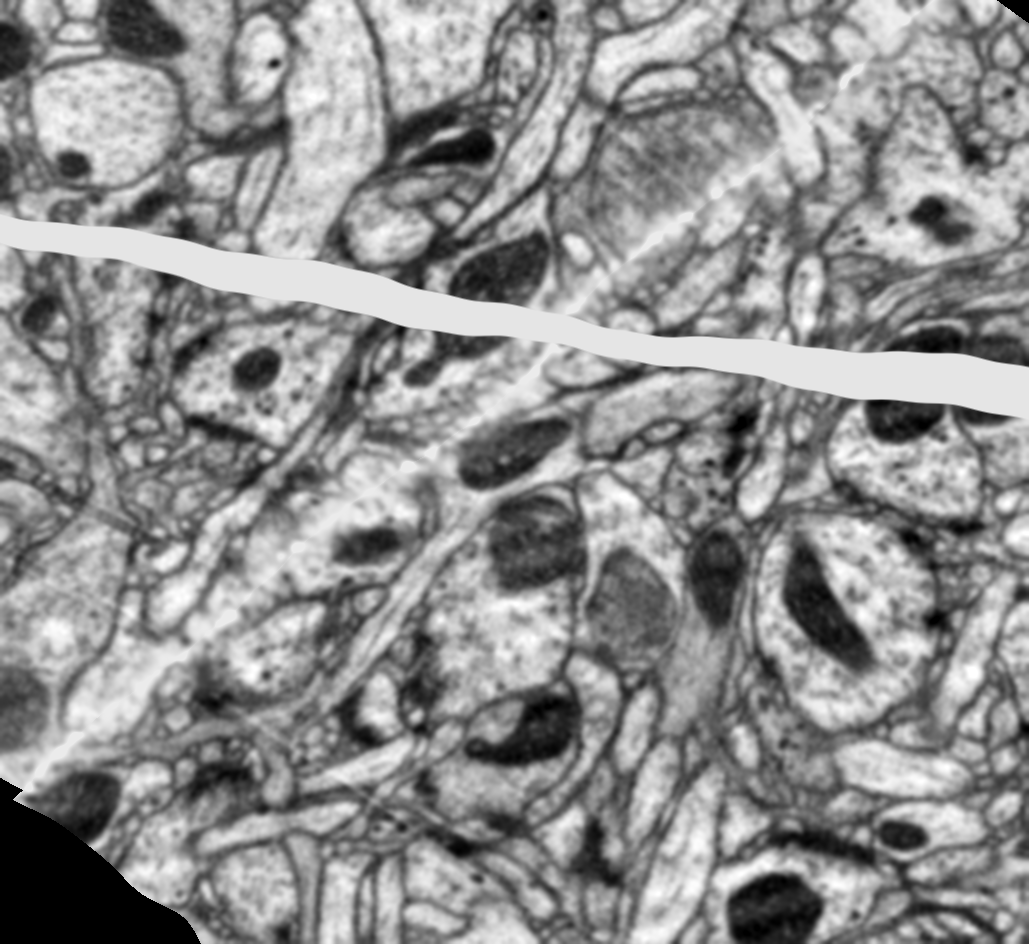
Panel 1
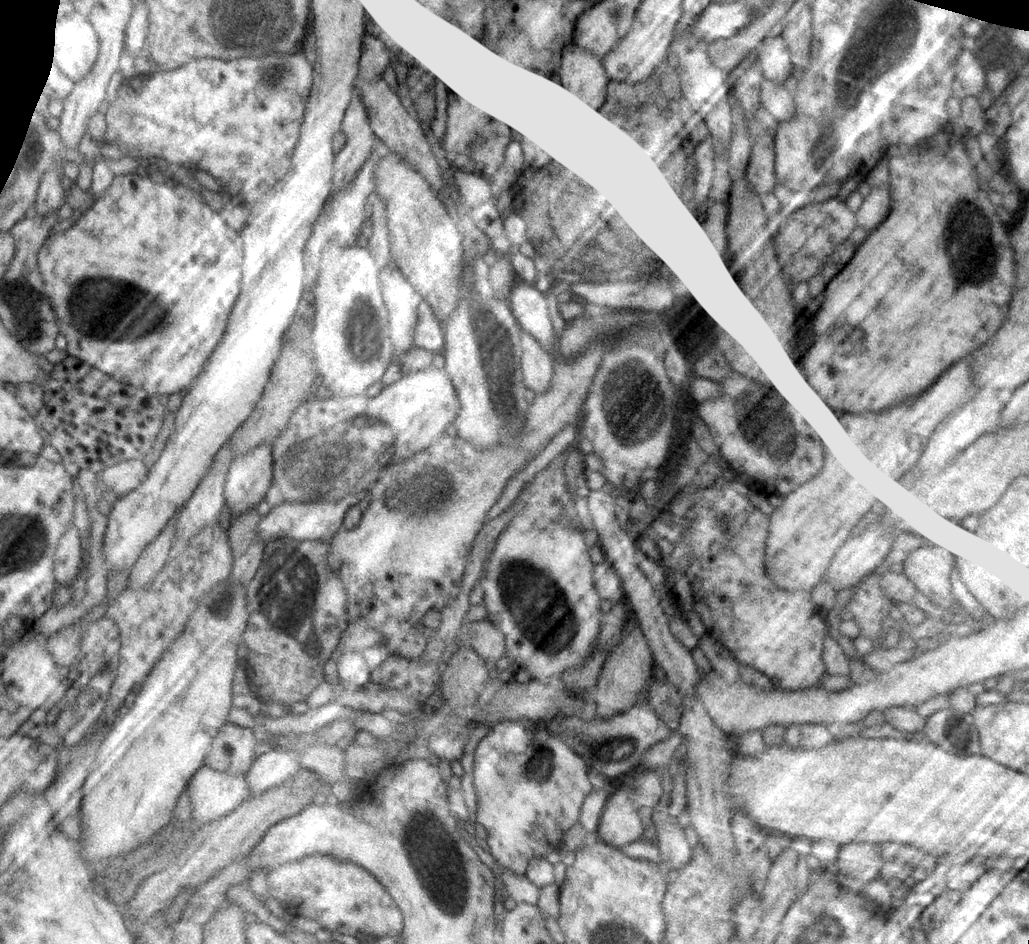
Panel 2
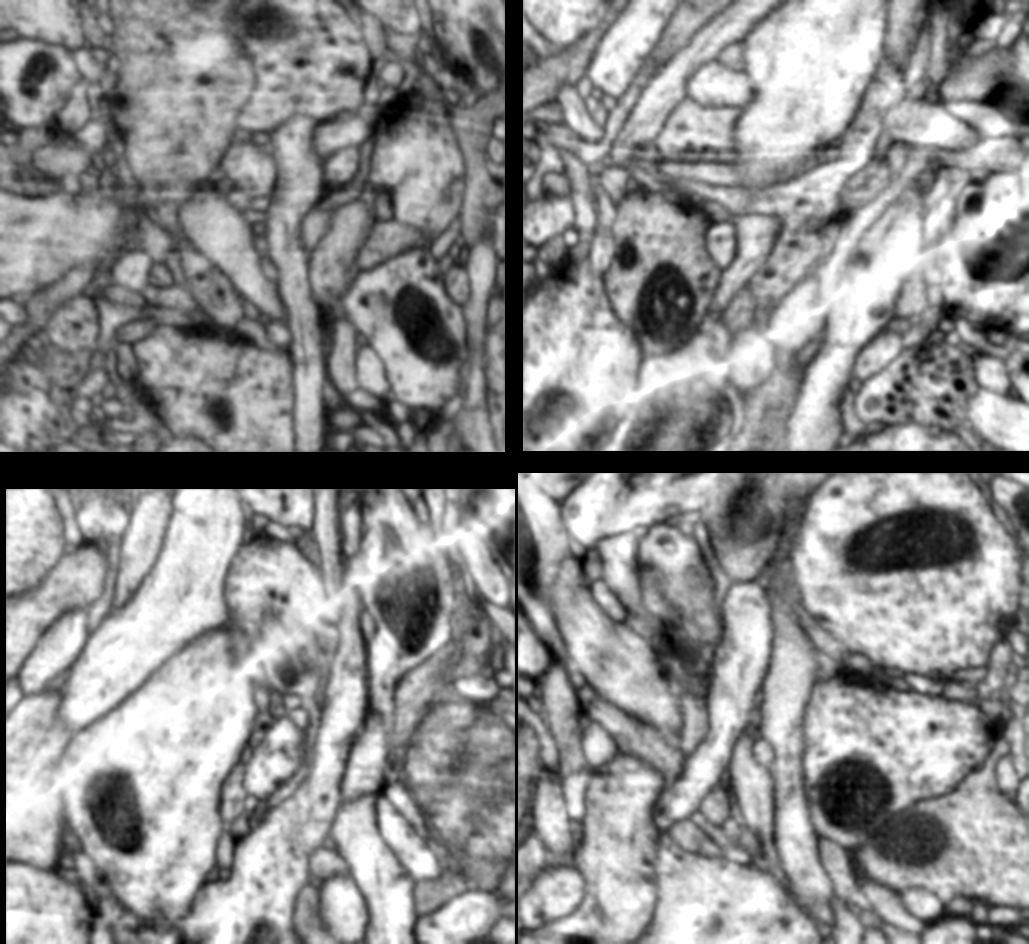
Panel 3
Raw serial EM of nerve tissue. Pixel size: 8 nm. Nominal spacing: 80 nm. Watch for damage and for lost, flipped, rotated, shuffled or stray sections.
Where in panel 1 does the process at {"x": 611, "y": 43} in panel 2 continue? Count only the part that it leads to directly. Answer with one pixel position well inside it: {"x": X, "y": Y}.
{"x": 803, "y": 157}

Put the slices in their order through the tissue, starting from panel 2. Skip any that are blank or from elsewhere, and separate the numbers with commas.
2, 3, 1

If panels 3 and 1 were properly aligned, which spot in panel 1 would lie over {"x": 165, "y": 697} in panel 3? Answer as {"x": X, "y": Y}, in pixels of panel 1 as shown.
{"x": 402, "y": 69}

